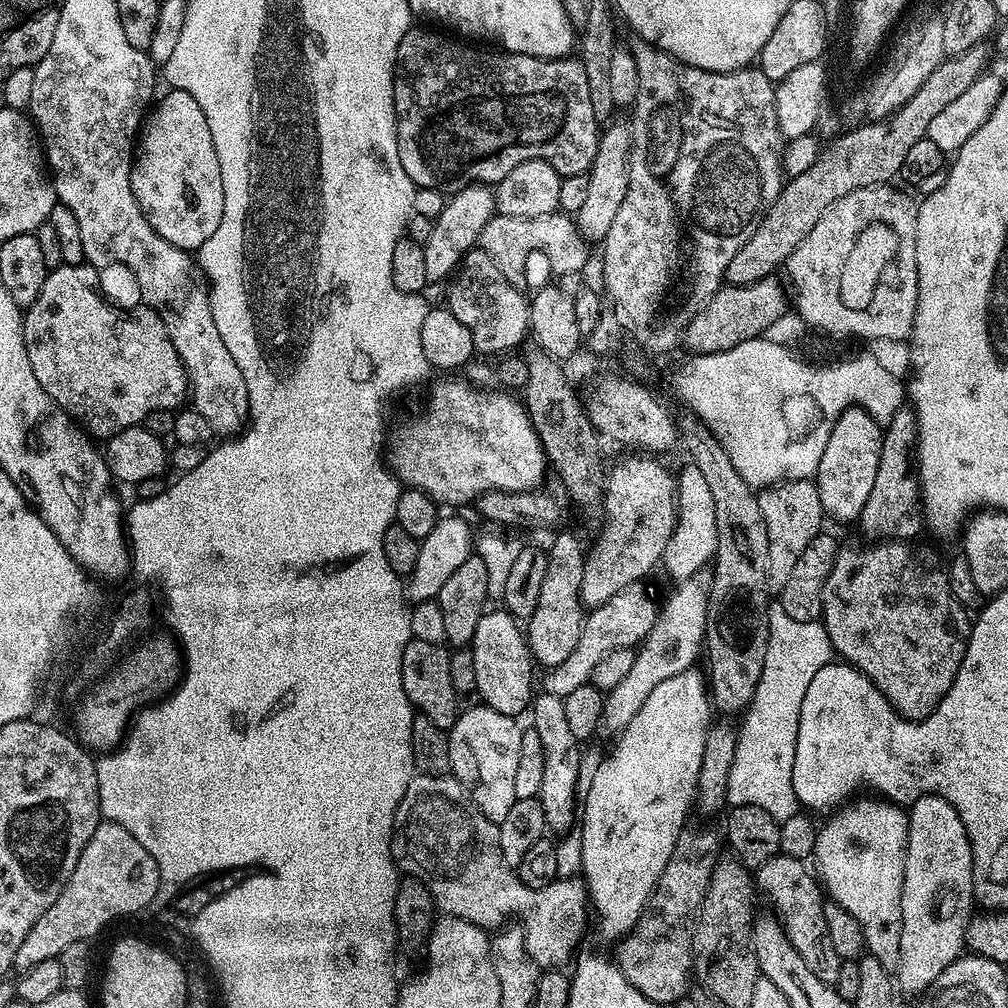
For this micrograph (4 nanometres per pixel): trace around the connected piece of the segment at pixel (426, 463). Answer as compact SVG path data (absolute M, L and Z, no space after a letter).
M440 380L433 386L428 396L428 409L409 424L402 425L396 436L396 445L389 452L387 449L386 460L392 475L401 485L422 490L440 506L471 505L478 496L488 491L526 492L539 489L544 468L546 472L546 457L525 405L519 399L511 400L508 397L511 395L499 391L484 392L488 390L477 390L471 383L468 384L460 380Z

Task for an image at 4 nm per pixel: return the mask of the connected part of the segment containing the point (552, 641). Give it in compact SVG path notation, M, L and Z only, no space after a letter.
M560 532L553 538L552 545L547 545L546 551L546 578L542 582L542 591L538 593L538 606L534 606L534 614L526 622L528 649L532 651L533 661L539 667L541 664L544 670L566 662L570 650L578 646L586 615L586 609L580 602L585 549L580 549L574 533Z

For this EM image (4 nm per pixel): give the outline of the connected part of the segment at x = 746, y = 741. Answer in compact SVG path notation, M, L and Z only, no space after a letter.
M769 603L766 662L754 698L743 713L744 721L738 724L734 766L730 766L728 779L729 805L762 806L762 810L778 822L798 812L792 775L802 698L806 698L814 674L833 660L834 649L820 620L798 622L798 618L790 618L779 603Z

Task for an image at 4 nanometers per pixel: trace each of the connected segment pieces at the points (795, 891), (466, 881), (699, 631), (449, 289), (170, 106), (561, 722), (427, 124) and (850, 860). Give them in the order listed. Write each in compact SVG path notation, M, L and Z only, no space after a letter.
M781 854L771 856L762 867L755 869L754 884L759 891L761 888L772 899L777 912L775 915L779 923L783 924L788 940L798 950L798 954L802 954L802 962L806 962L806 966L810 966L810 970L814 970L814 974L818 974L824 984L835 985L842 957L834 950L828 937L824 917L825 893L810 868L808 873L806 865L808 864L803 859Z
M417 774L413 776L410 786L406 786L402 802L398 802L392 827L392 858L401 873L427 883L433 905L445 916L460 916L485 930L499 929L507 921L504 919L508 915L517 916L521 920L517 921L526 931L528 949L537 966L541 970L559 969L564 966L560 964L573 959L572 951L579 946L580 939L584 936L588 912L590 916L588 890L580 878L558 878L545 888L527 888L520 881L519 875L509 868L500 856L499 833L496 823L480 813L478 806L459 780L451 775Z
M701 570L698 574L692 574L690 578L677 581L674 587L676 588L667 596L665 602L663 600L660 609L657 611L655 626L651 628L647 638L641 641L632 670L614 689L607 691L605 695L603 718L601 720L601 727L604 732L613 732L613 734L622 732L633 720L635 714L638 714L643 702L646 702L646 698L649 697L650 691L654 690L658 683L693 667L697 663L696 658L699 654L701 657L705 626L708 621L709 592L712 589L711 571Z
M471 250L463 254L455 269L452 281L446 284L446 306L470 330L476 352L495 357L497 354L508 354L529 335L528 310L529 301L524 292L506 282L506 274L498 270L494 258L482 250Z
M174 88L165 91L165 93L164 97L162 97L163 95L159 97L159 100L161 99L160 105L158 105L158 100L155 107L151 109L150 115L143 125L142 135L138 140L138 151L132 162L132 193L146 218L146 222L150 222L150 226L159 236L166 238L166 242L179 248L198 250L202 246L202 242L206 242L206 238L210 238L210 234L214 234L214 230L218 230L218 226L222 222L224 199L222 198L222 170L218 167L218 150L214 150L214 138L210 138L210 125L206 122L206 114L202 114L202 106L198 106L198 102L194 102L194 98L190 98L190 94L186 94L186 90Z
M541 691L530 705L531 716L531 727L538 730L538 738L542 741L542 754L546 754L546 770L542 773L542 786L538 797L544 811L544 823L549 833L571 833L578 820L576 787L578 786L582 742L574 738L574 733L570 730L563 696Z
M413 26L409 28L408 33L402 38L402 42L396 51L396 71L392 82L394 90L394 102L396 103L396 141L398 142L398 158L402 162L402 170L406 170L406 174L412 179L412 183L417 189L424 188L450 188L449 190L457 190L467 187L468 185L487 185L495 186L499 184L502 178L506 178L506 174L510 174L510 170L514 170L514 166L518 166L527 160L544 160L550 166L554 166L554 170L560 177L566 176L583 176L591 168L594 158L596 157L596 148L600 144L600 132L598 131L598 121L594 114L594 108L590 102L590 86L586 86L586 70L584 65L576 58L561 58L559 60L543 60L537 56L527 56L526 54L518 54L517 52L505 52L503 50L492 50L496 52L483 52L480 48L467 48L464 44L459 44L456 40L447 40L444 36L439 36L436 32L427 32L424 28Z
M861 798L853 799L851 802L845 803L843 806L835 809L835 811L825 819L829 820L826 821L824 825L823 823L819 825L816 834L816 849L814 853L814 861L816 860L817 868L815 868L815 871L818 873L827 895L831 897L835 903L839 904L841 908L844 908L850 914L854 914L854 918L862 926L867 951L880 959L889 969L896 970L899 969L900 966L900 947L902 946L902 906L900 903L902 902L902 882L904 881L906 846L908 845L908 814L901 805L893 804L890 800L885 800L883 798L872 798L876 800L860 799Z

